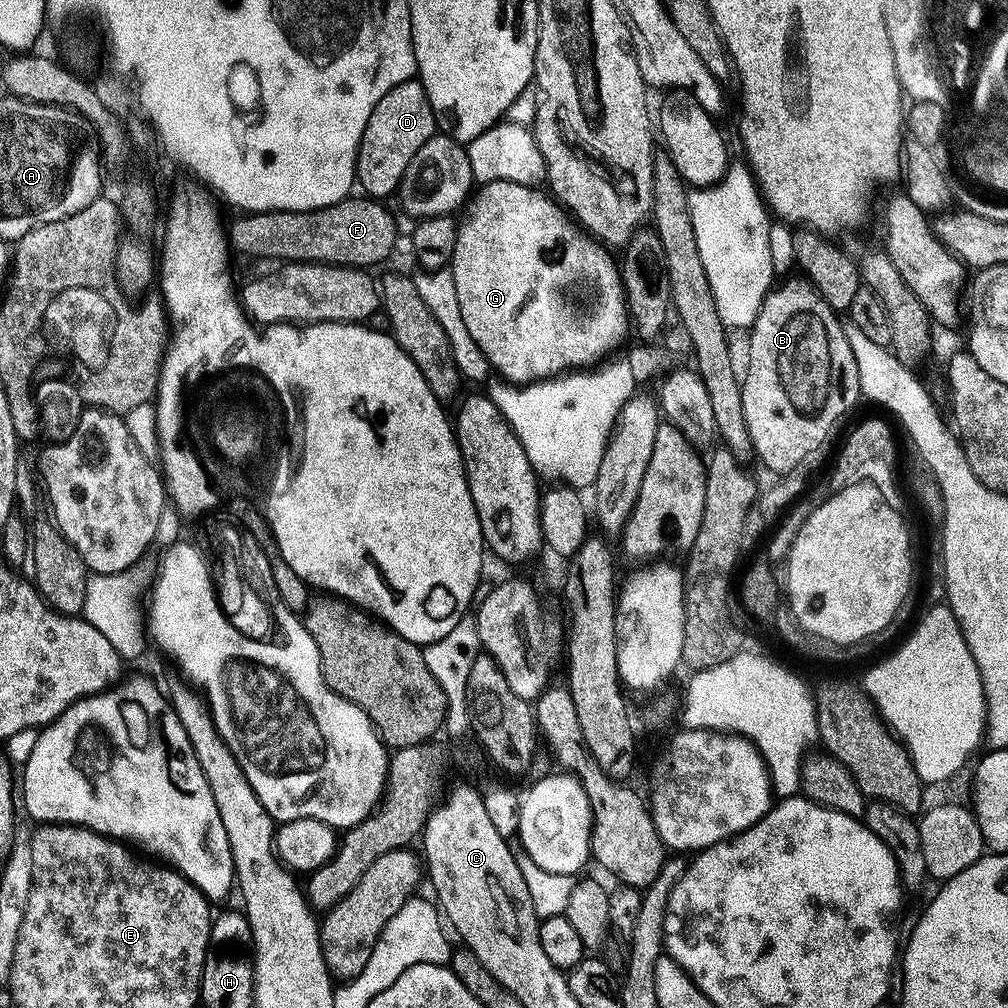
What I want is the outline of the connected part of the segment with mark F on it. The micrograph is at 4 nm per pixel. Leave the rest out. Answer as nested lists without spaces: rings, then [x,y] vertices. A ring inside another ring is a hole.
[[[349,198],[320,212],[244,214],[227,229],[231,247],[244,256],[269,256],[289,264],[331,264],[373,270],[392,256],[398,242],[397,217],[371,198]]]

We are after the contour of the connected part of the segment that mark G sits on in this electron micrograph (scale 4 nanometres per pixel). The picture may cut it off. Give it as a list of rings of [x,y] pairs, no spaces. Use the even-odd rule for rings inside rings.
[[[494,181],[492,184],[485,184],[481,187],[471,197],[470,203],[467,205],[466,213],[468,212],[468,217],[465,220],[462,220],[460,224],[460,233],[458,234],[458,246],[456,247],[456,253],[454,254],[454,258],[452,259],[450,265],[450,275],[453,280],[453,286],[457,292],[457,300],[458,306],[461,307],[461,318],[462,322],[466,324],[466,329],[470,330],[471,338],[478,344],[478,346],[482,350],[482,354],[485,355],[485,358],[491,364],[491,367],[501,372],[499,374],[505,381],[507,381],[511,385],[517,386],[525,386],[535,384],[537,381],[545,381],[551,380],[553,377],[558,377],[561,374],[571,373],[573,370],[588,370],[591,369],[593,366],[599,365],[601,361],[605,359],[603,358],[607,352],[612,352],[615,350],[616,347],[619,346],[620,343],[623,342],[624,339],[627,338],[628,334],[630,336],[630,315],[628,311],[628,300],[625,296],[624,292],[624,284],[623,278],[621,276],[621,269],[618,267],[617,261],[616,264],[612,261],[613,253],[609,251],[607,247],[601,241],[591,237],[588,235],[585,229],[581,228],[579,224],[576,223],[575,219],[551,195],[545,194],[543,196],[542,191],[537,190],[535,187],[528,187],[526,185],[516,185],[511,184],[508,181]],[[520,240],[528,240],[528,245],[520,244]]]

